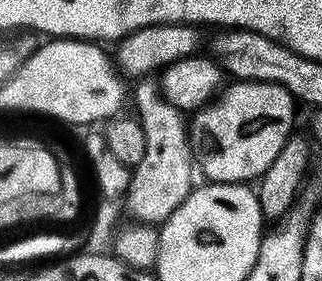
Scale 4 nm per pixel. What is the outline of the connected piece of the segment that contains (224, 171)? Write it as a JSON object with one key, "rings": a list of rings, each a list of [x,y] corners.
{"rings":[[[253,80],[229,83],[211,104],[204,105],[195,113],[187,125],[188,142],[192,146],[192,158],[199,175],[201,172],[205,181],[214,184],[243,184],[260,178],[293,134],[292,123],[296,120],[296,108],[298,109],[297,101],[277,84]]]}

